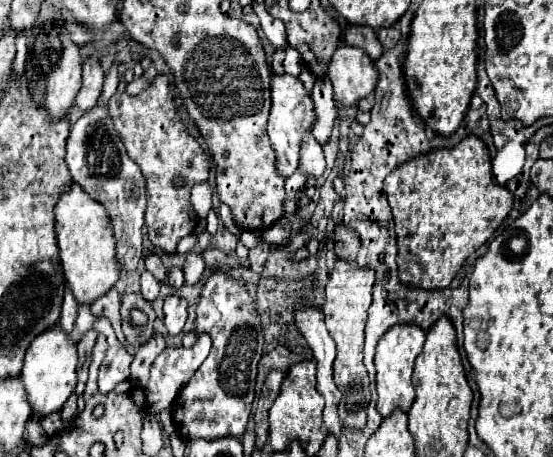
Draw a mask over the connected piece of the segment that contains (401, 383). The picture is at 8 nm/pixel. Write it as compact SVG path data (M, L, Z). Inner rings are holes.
M403 325L401 329L391 329L377 345L375 367L377 367L377 411L381 417L389 417L395 409L409 411L415 401L415 389L411 383L411 375L415 369L415 359L419 357L425 343L425 333L417 329L417 325Z

